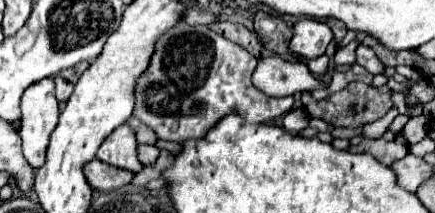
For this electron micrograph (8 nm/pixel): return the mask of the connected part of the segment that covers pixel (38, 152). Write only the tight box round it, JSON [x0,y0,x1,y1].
[21,78,59,168]

